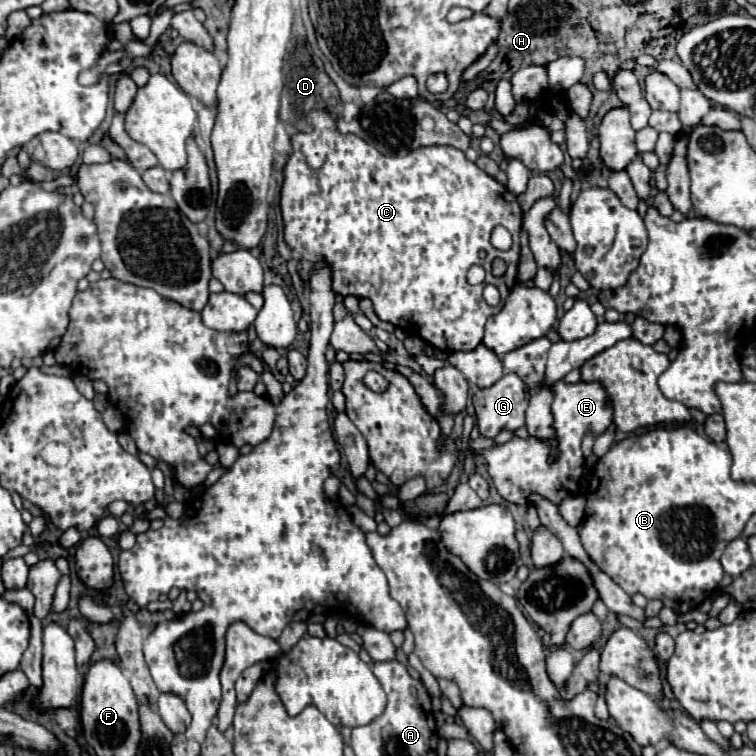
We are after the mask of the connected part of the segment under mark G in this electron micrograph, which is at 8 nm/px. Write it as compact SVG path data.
M506 374L494 386L476 390L472 404L480 434L486 438L496 438L496 434L504 428L516 430L524 426L528 390L516 374Z

